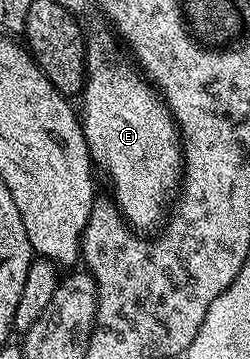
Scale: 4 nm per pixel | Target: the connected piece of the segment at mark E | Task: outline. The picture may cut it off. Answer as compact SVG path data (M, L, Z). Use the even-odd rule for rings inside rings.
M90 35L86 40L86 85L80 96L82 102L82 111L80 107L80 122L82 124L82 132L86 138L86 144L90 150L90 157L93 166L106 174L106 179L110 182L110 191L112 194L112 202L118 206L118 212L122 214L123 219L130 224L131 228L138 233L150 233L155 230L167 218L168 208L171 206L172 200L175 198L176 192L179 190L182 182L182 136L178 134L178 122L174 120L174 115L166 106L165 99L158 94L157 90L152 86L149 79L142 74L141 70L133 62L125 63L118 57L118 47L120 51L120 43L117 38L106 35Z

